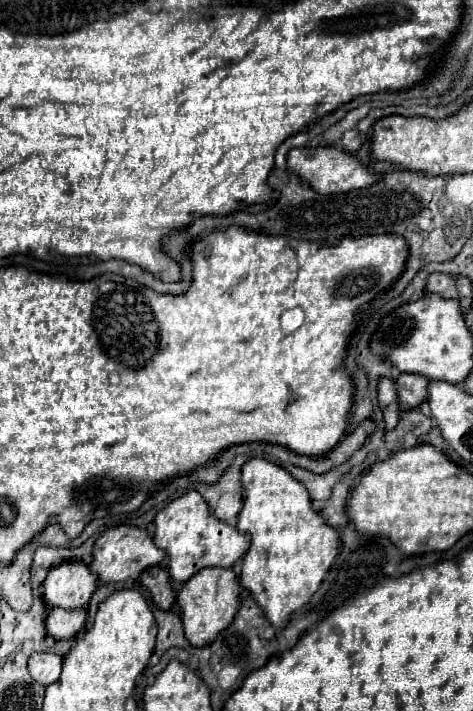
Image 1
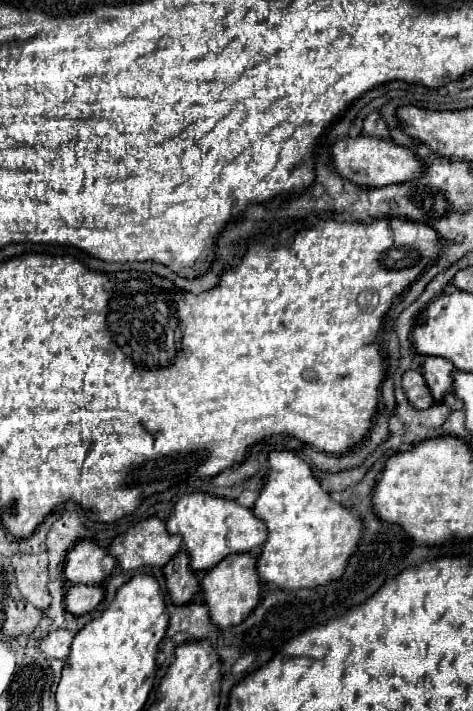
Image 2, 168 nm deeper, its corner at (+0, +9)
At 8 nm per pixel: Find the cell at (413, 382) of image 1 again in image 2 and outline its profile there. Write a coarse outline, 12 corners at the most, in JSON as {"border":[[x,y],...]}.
{"border":[[426,358],[422,376],[436,402],[452,390],[452,362]]}

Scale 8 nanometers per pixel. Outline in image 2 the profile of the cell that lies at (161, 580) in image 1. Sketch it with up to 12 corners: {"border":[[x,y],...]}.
{"border":[[178,552],[164,578],[170,600],[186,604],[200,590],[198,576],[188,568],[188,554]]}

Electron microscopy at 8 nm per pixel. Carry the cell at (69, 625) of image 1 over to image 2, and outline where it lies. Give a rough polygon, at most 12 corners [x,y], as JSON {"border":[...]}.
{"border":[[76,584],[66,594],[66,612],[92,612],[102,586]]}

